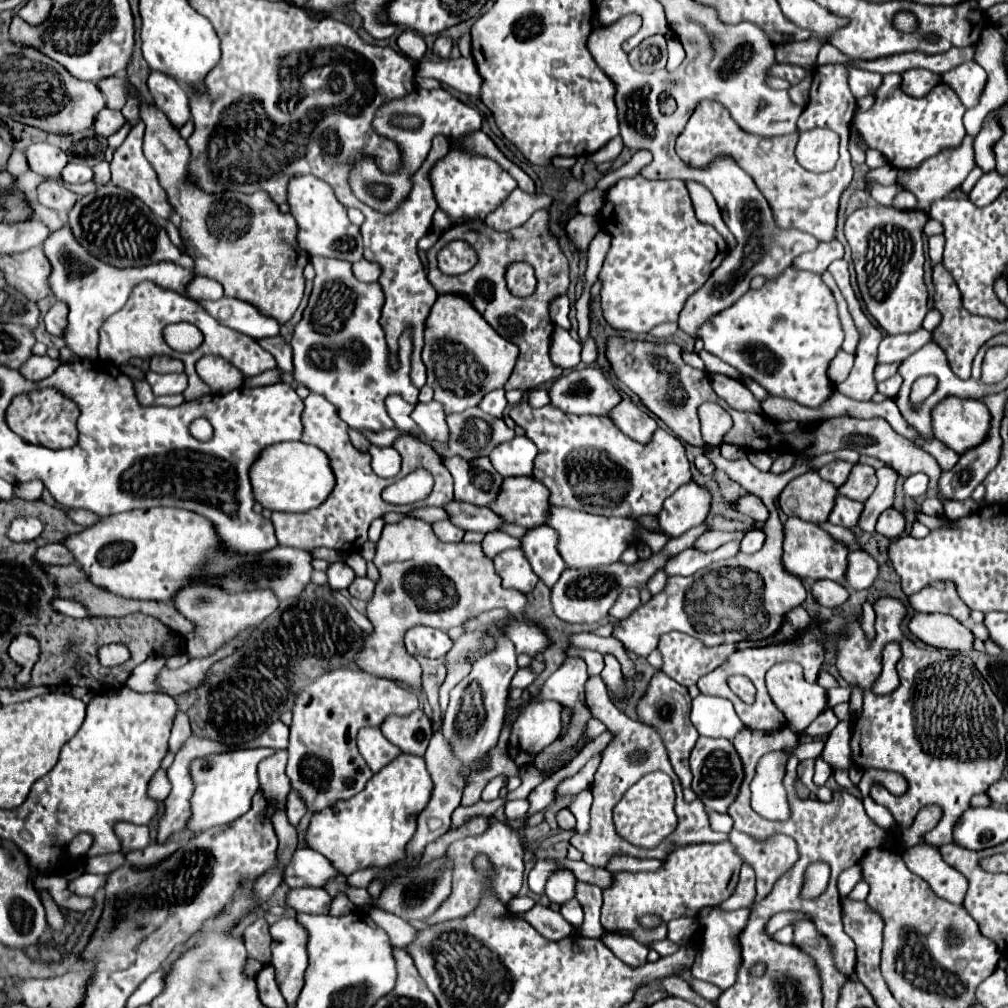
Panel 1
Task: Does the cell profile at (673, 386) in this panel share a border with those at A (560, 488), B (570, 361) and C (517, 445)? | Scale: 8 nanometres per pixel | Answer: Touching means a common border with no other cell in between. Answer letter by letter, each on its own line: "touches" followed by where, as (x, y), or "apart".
A: touches (677, 436)
B: apart
C: apart

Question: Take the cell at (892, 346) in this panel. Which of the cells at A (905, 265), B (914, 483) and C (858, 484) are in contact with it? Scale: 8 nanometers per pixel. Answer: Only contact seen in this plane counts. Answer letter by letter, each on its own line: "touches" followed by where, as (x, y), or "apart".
A: touches (902, 333)
B: apart
C: apart

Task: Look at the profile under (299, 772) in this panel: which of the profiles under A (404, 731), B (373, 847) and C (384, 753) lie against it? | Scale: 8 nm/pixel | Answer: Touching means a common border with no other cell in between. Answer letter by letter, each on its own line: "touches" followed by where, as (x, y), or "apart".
A: touches (398, 715)
B: touches (357, 793)
C: touches (358, 748)

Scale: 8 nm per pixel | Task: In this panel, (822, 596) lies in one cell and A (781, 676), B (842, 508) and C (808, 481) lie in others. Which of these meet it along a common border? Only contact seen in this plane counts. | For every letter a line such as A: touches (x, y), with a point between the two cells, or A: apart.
A: apart
B: apart
C: apart

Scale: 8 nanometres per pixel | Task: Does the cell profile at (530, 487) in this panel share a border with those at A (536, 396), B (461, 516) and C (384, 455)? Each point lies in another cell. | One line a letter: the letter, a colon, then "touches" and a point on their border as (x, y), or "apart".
A: apart
B: touches (496, 514)
C: apart

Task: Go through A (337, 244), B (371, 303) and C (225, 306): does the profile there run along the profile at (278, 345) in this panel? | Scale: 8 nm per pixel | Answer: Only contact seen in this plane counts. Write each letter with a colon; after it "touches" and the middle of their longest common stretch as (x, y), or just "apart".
A: apart
B: touches (291, 357)
C: touches (267, 337)

